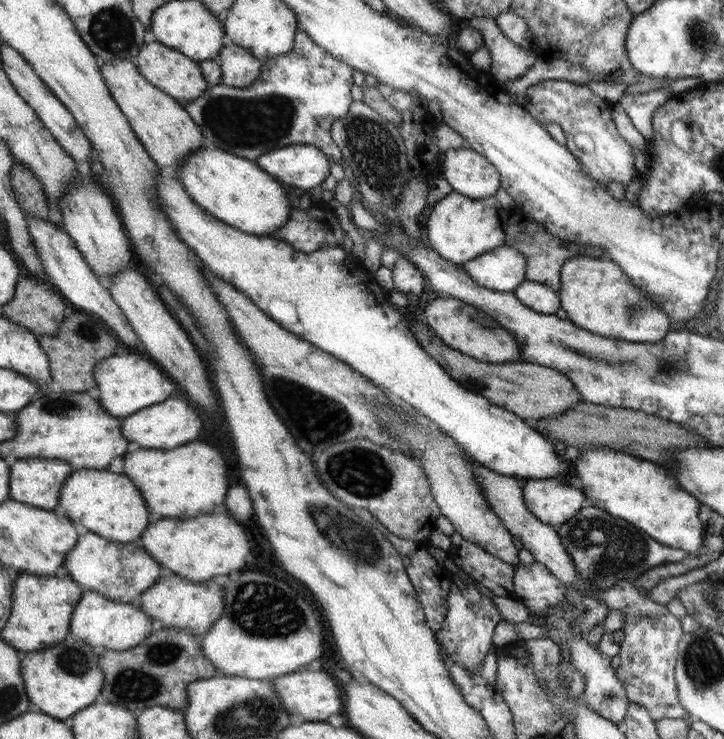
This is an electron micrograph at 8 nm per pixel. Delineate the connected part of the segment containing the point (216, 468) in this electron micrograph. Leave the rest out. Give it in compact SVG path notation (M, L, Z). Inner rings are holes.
M189 442L170 450L132 447L123 454L122 474L140 486L153 518L192 518L210 514L228 492L228 468L222 452L206 442Z

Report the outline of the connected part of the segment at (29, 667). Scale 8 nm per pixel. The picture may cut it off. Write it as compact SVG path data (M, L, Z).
M73 634L57 646L42 651L31 651L21 655L21 670L25 679L25 691L33 709L44 714L69 721L82 709L96 702L104 686L104 674L100 670L98 649L86 645L86 642L75 638Z

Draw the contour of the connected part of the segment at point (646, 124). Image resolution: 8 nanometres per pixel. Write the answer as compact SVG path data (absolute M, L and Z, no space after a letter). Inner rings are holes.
M657 89L645 93L624 95L618 102L630 117L632 124L646 139L646 142L650 143L650 139L652 139L654 134L652 124L653 114L658 107L662 106L674 95L676 95L676 92Z

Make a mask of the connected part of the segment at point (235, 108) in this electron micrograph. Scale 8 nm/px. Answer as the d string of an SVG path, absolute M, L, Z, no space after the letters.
M299 28L295 34L293 49L286 54L264 60L264 68L252 85L246 88L213 84L214 92L203 94L184 104L185 109L204 131L205 141L213 147L256 161L262 154L270 153L289 145L316 146L330 160L342 161L341 148L332 140L332 120L345 117L354 101L350 96L353 85L353 67L334 58L325 48L318 46L306 31Z

